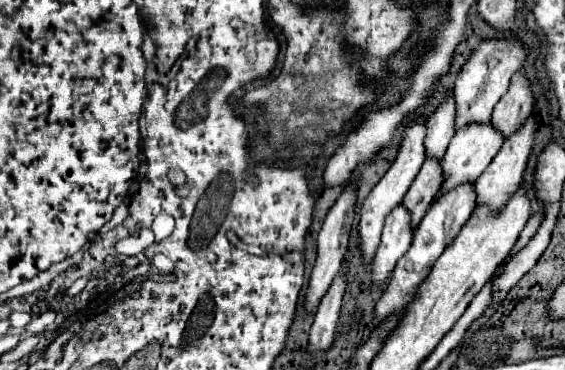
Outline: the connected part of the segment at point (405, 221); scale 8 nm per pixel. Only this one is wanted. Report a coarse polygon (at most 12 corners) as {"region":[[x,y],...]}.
{"region":[[397,205],[385,219],[371,265],[375,285],[391,279],[411,247],[409,213]]}

